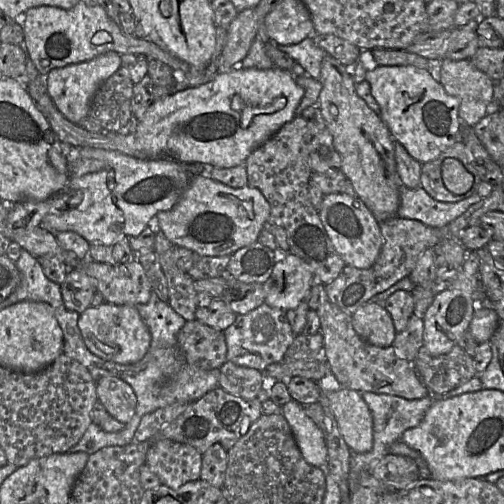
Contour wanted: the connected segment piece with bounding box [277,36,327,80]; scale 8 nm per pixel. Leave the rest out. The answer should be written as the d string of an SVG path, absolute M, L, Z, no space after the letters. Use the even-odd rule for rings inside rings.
M311 36L297 44L277 44L277 46L292 57L295 62L299 63L309 76L319 80L321 63L327 53L314 44Z

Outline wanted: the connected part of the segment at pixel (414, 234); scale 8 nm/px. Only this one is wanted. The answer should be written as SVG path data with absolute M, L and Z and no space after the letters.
M495 185L489 196L471 205L462 215L441 228L429 227L417 220L398 216L380 221L379 228L383 244L376 262L368 269L359 269L345 265L339 276L325 285L329 299L343 312L352 316L363 304L373 299L377 294L389 289L409 274L415 267L419 256L428 248L434 248L444 239L458 239L466 228L480 223L480 218L491 210L497 210L503 190L501 185Z

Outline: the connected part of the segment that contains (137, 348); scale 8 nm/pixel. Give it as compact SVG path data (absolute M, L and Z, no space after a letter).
M103 302L99 306L91 305L79 314L78 327L86 347L92 354L118 364L127 365L139 362L146 355L151 344L150 331L137 308L132 305L115 305L108 302Z

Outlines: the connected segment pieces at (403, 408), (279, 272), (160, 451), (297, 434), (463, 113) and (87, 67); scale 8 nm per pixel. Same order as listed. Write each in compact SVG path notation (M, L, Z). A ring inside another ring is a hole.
M476 374L466 383L459 387L440 394L440 395L429 395L421 399L407 400L399 396L388 395L388 394L376 394L372 392L359 392L363 400L369 407L372 418L373 418L373 447L369 452L366 453L351 453L350 457L350 469L349 469L349 490L350 497L356 489L356 484L359 475L362 472L368 472L373 461L377 461L383 456L389 454L389 448L392 443L401 440L401 436L407 429L416 427L420 424L424 418L427 410L430 408L434 400L451 398L467 392L476 392L483 389L480 375Z
M289 253L274 265L270 277L263 283L264 303L284 311L296 309L314 281L315 276L310 267Z
M160 439L148 449L145 465L158 476L162 485L177 489L188 482L200 479L202 455L190 445Z
M292 399L281 407L303 458L314 467L327 469L324 431L306 415L303 405L295 400Z
M441 59L440 84L449 95L459 100L459 117L463 124L474 127L489 113L494 96L494 81L478 70L470 59Z
M108 51L91 60L52 69L46 76L46 88L58 110L78 124L89 115L92 98L101 84L121 67L121 55Z

